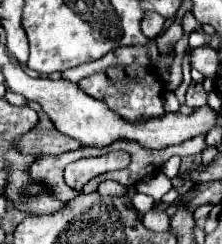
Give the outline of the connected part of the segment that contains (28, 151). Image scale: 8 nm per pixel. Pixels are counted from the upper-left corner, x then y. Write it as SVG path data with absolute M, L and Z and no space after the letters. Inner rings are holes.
M42 109L38 111L38 115L38 125L16 141L18 151L22 151L24 155L60 155L82 147L72 137L58 133L58 129L54 129L54 123L50 121L50 117L46 117L46 113L42 113Z

